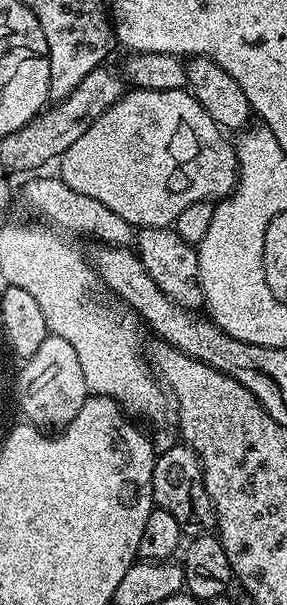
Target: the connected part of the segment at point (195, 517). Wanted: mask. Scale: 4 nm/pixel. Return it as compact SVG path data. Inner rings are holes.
M170 445L165 450L166 452L163 455L161 452L154 461L152 493L155 508L164 513L172 513L183 536L193 537L213 532L218 525L218 514L212 505L212 497L208 497L202 467L198 463L196 453L185 445Z

